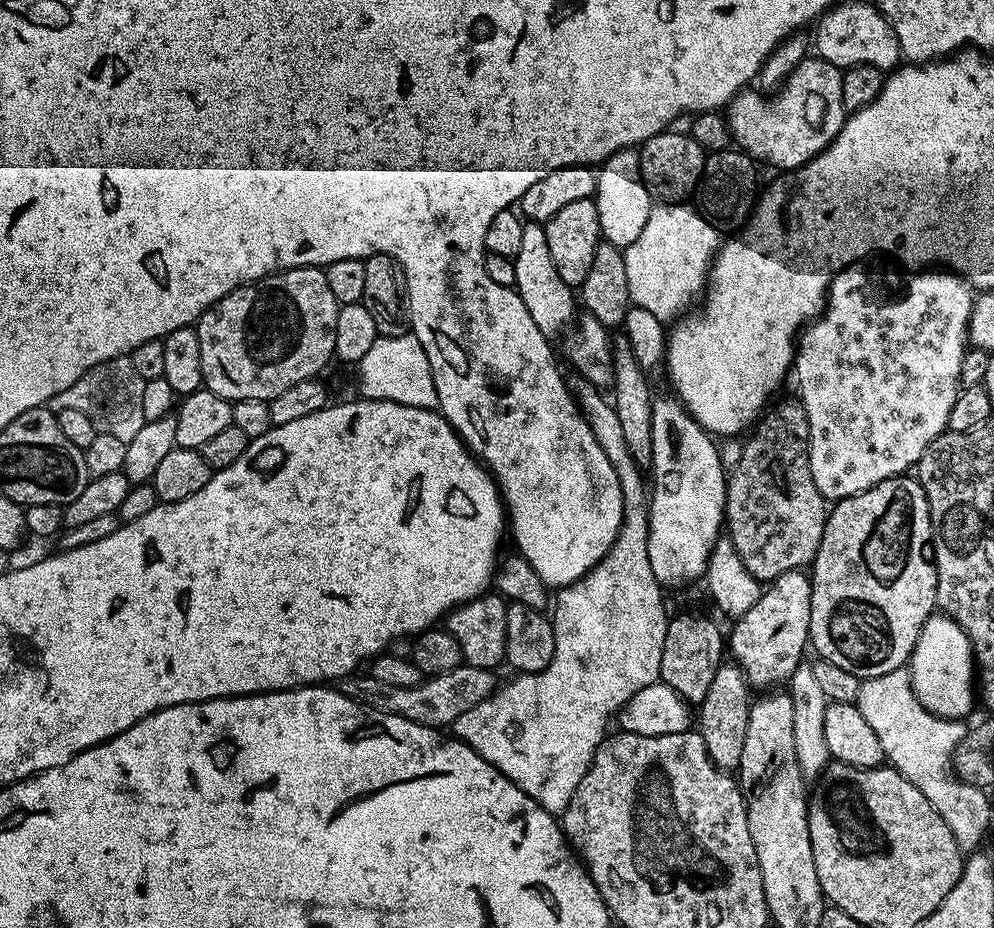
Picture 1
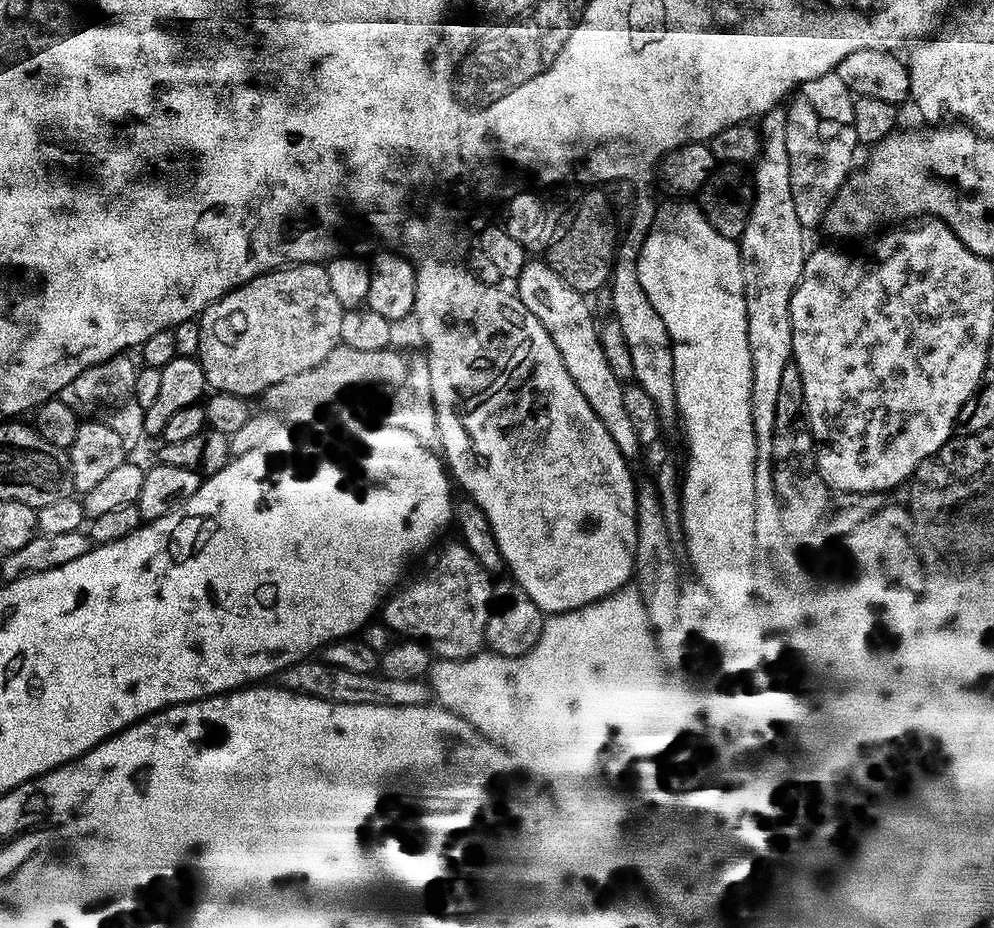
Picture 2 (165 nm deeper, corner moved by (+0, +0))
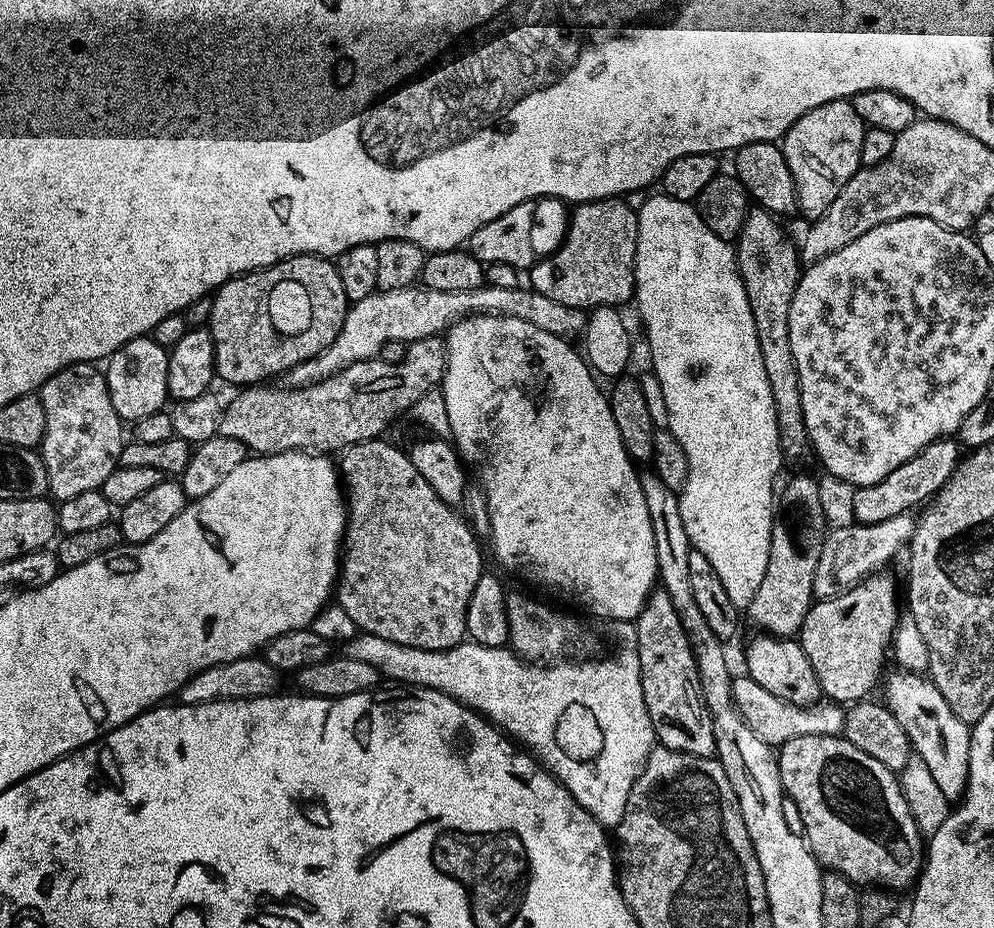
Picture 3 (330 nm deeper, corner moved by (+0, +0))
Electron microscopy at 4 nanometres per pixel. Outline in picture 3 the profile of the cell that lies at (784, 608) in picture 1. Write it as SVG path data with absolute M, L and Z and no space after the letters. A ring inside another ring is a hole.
M945 438L930 442L925 448L918 450L918 454L914 454L914 458L910 458L910 462L902 462L902 466L898 466L898 470L886 474L886 478L882 478L882 482L874 482L874 486L862 486L853 491L852 512L856 515L853 516L855 523L883 522L888 518L895 518L919 509L925 502L931 501L940 491L940 487L952 477L961 459L962 448L955 439Z

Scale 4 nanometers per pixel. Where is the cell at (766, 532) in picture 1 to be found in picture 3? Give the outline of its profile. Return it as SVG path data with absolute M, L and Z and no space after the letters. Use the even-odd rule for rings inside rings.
M759 206L753 207L744 219L740 235L735 241L736 265L740 271L742 282L746 286L746 298L750 302L750 310L754 314L754 330L758 334L758 350L762 350L762 366L766 366L766 378L770 381L770 390L774 394L774 406L778 414L778 434L780 450L785 457L792 460L804 460L813 455L812 443L806 430L806 422L802 414L802 390L798 378L798 362L794 362L794 350L790 350L790 302L794 298L794 290L800 281L802 261L797 245L792 244L790 237L784 233L779 219Z

